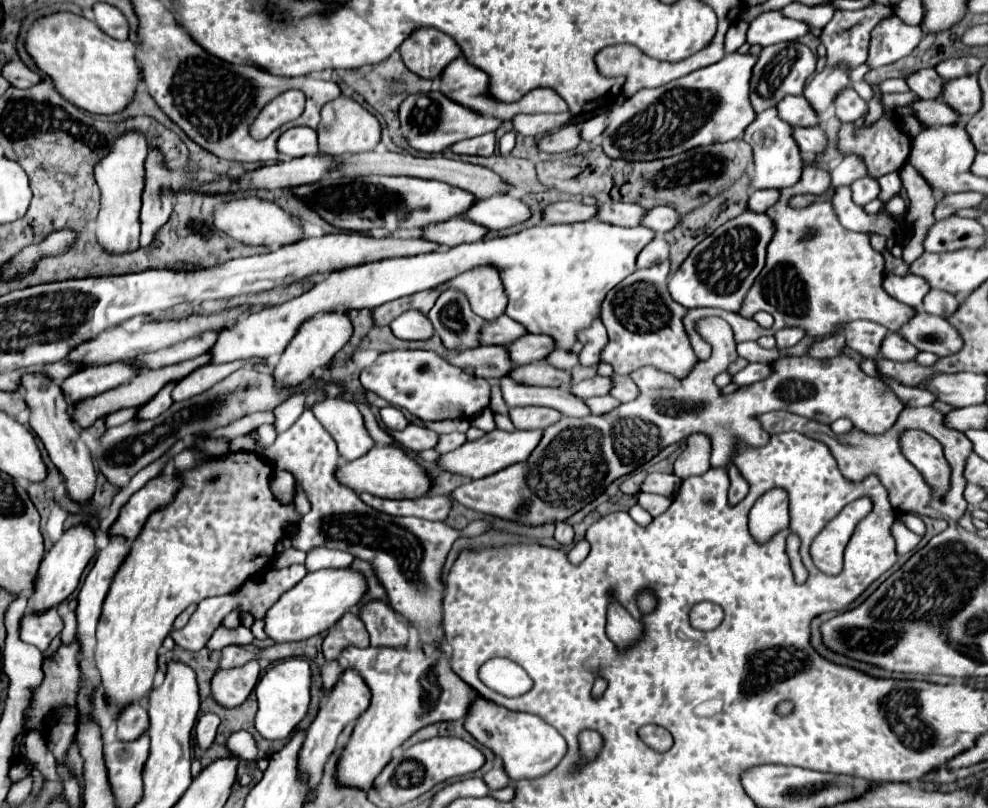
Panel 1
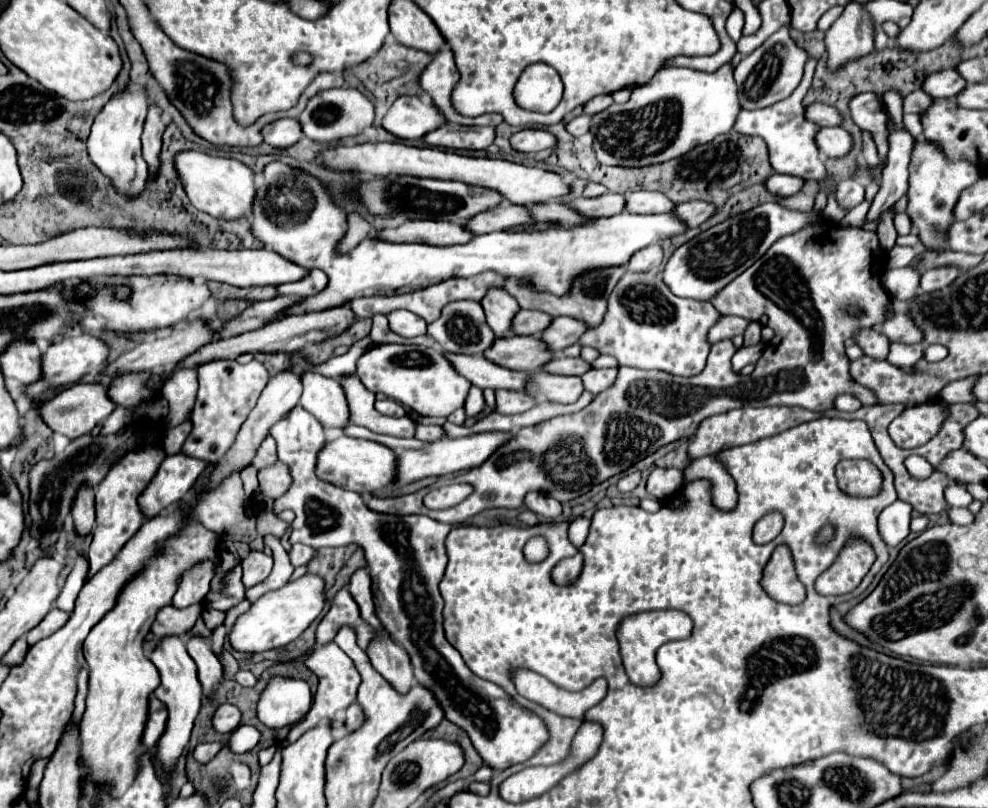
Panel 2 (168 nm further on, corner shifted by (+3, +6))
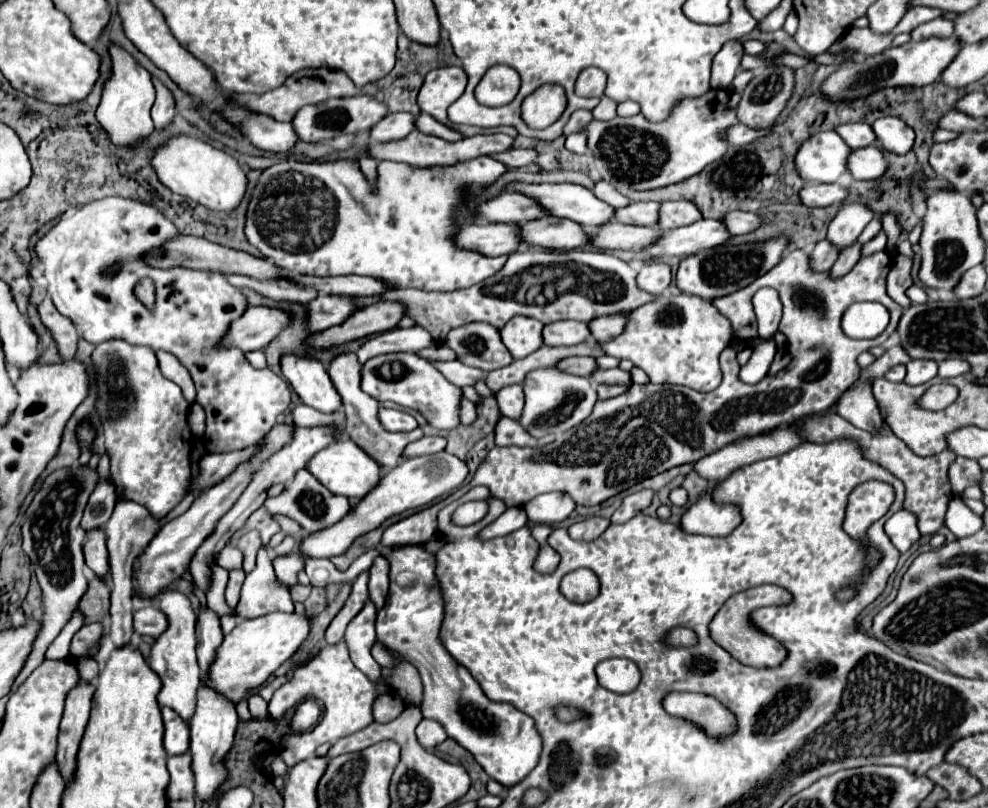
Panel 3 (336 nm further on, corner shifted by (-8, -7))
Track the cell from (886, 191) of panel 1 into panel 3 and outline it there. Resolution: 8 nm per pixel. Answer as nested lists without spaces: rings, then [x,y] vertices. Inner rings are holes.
[[[896,116],[878,118],[872,124],[876,138],[880,140],[882,148],[894,154],[906,154],[912,150],[914,144],[914,130]]]

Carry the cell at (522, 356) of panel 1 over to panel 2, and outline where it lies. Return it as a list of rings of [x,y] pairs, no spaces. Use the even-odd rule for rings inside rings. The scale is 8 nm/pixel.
[[[555,317],[549,329],[541,335],[541,339],[555,351],[561,351],[573,343],[579,341],[579,337],[587,331],[589,327],[585,321],[577,321],[575,317]]]

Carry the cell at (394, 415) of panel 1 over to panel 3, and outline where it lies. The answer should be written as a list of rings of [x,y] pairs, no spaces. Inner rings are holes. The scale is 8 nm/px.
[[[380,408],[380,414],[378,414],[382,426],[390,432],[408,432],[408,430],[414,430],[418,424],[414,420],[414,416],[406,414],[406,412],[400,412],[400,410],[388,410],[388,408]]]

